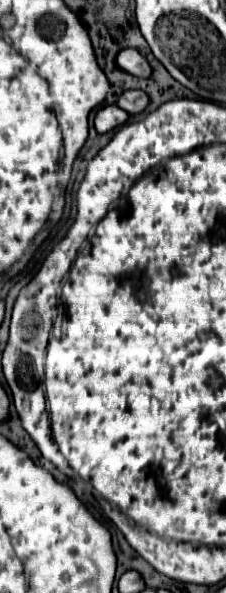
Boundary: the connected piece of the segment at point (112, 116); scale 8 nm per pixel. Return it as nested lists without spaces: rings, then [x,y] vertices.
[[[113,104],[113,106],[105,106],[97,112],[95,128],[99,134],[105,134],[105,132],[111,132],[111,130],[123,126],[127,120],[129,120],[129,114]]]

